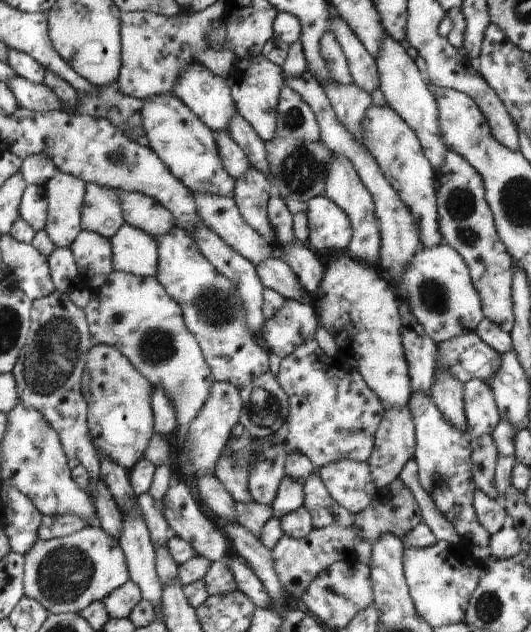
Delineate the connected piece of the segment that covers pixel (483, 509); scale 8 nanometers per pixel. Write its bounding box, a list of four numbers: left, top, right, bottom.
[472,488,508,534]

